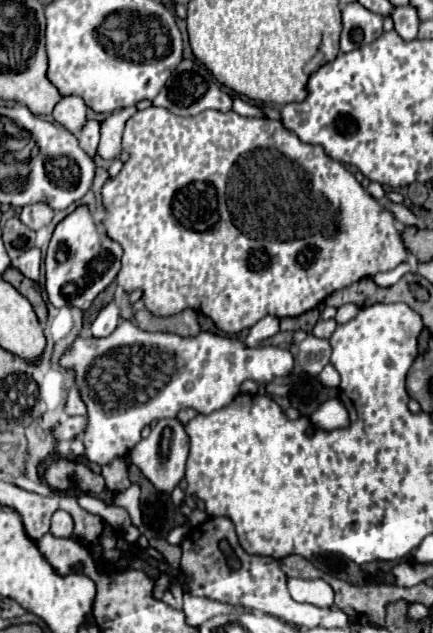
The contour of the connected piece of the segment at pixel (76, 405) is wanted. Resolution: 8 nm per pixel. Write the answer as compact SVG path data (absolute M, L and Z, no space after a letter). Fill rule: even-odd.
M68 380L68 402L64 410L68 416L86 416L86 404L80 398L78 384L74 380Z

